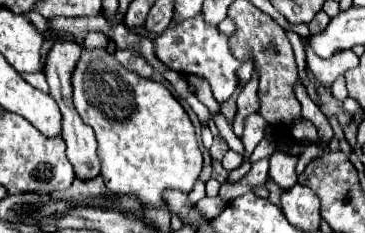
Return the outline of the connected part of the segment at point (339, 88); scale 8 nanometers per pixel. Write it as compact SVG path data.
M343 75L339 76L337 80L333 83L332 94L337 100L341 102L343 102L348 97L345 76Z

